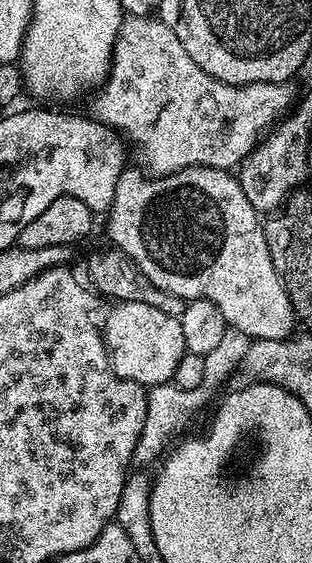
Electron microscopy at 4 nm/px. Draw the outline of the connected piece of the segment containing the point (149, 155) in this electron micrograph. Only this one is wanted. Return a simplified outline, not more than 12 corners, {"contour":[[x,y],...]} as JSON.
{"contour":[[126,16],[91,113],[166,177],[229,171],[292,110]]}

